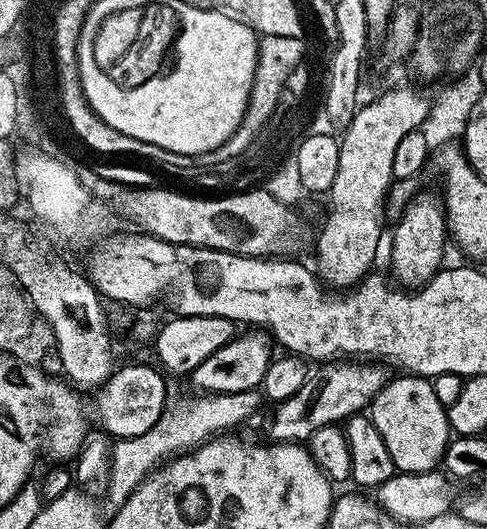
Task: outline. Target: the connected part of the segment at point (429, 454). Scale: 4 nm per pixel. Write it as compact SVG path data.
M401 375L396 381L382 386L370 406L372 423L381 431L385 447L393 459L396 470L402 473L429 473L444 460L449 444L449 426L444 402L439 402L430 380L418 375Z

